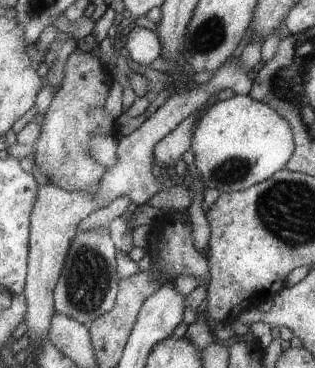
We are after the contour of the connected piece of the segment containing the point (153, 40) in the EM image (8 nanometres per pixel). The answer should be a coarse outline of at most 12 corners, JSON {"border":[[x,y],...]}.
{"border":[[137,23],[119,40],[128,58],[148,67],[160,57],[152,30]]}

